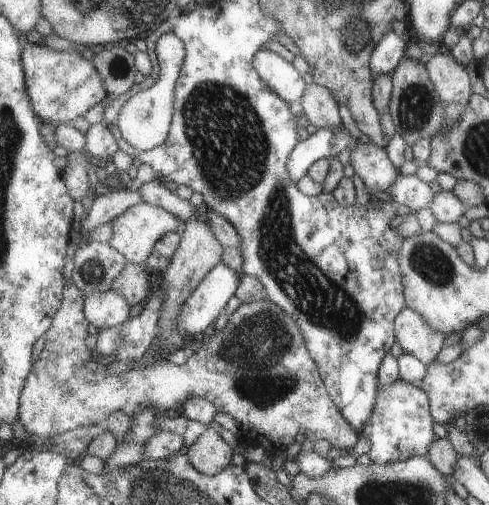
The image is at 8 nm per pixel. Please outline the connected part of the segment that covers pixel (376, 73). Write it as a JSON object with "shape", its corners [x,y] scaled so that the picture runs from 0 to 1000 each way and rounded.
{"shape":[[[804,57],[779,77],[761,109],[763,160],[771,160],[771,152],[779,152],[783,145],[804,149],[812,141],[820,117],[830,109],[834,83]]]}

